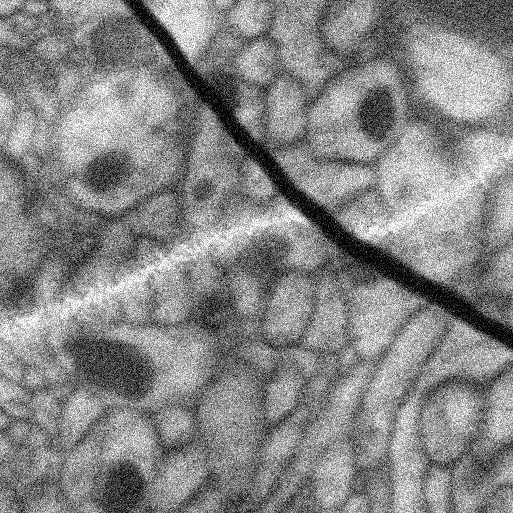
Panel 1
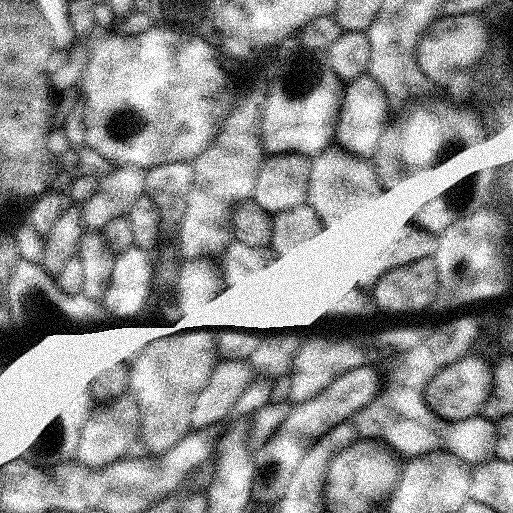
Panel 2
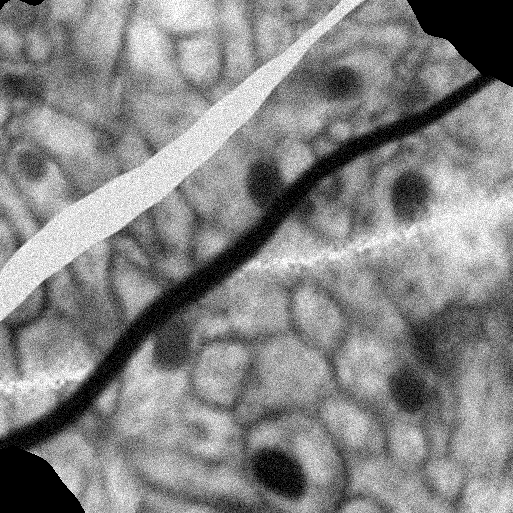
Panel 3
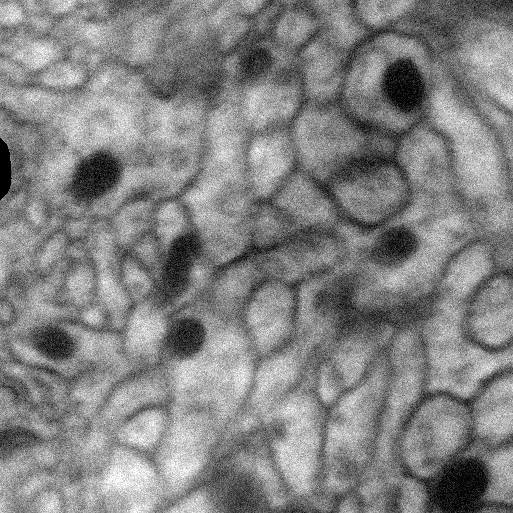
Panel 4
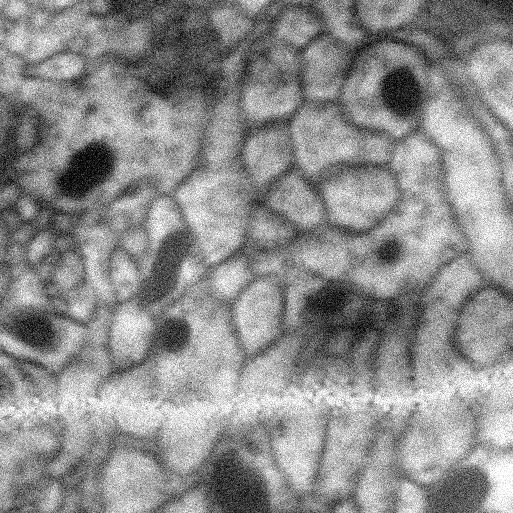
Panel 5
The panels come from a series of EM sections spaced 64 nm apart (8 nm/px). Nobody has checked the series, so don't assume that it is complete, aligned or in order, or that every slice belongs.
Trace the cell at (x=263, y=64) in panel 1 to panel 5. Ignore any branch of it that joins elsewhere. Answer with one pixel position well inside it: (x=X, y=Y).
(x=298, y=27)

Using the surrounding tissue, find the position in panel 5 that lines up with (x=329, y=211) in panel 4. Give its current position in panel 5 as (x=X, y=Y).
(x=320, y=216)

